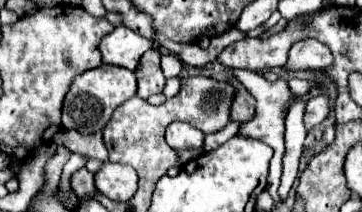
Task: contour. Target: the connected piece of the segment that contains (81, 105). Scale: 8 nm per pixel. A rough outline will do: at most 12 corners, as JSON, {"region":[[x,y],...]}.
{"region":[[104,63],[76,75],[62,127],[102,131],[136,95],[136,75]]}

